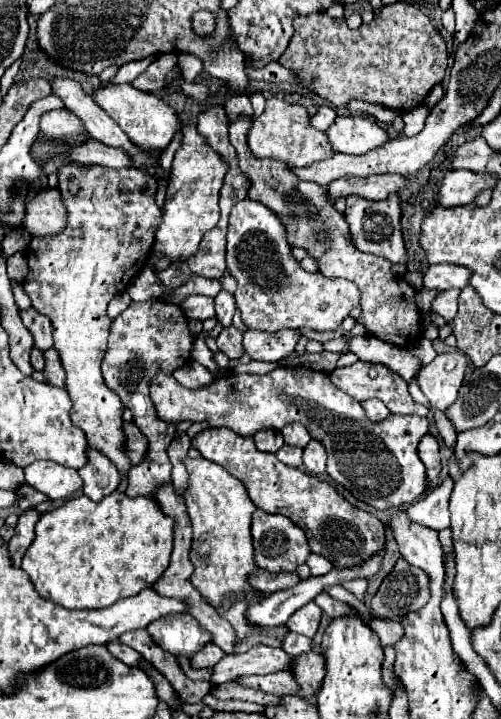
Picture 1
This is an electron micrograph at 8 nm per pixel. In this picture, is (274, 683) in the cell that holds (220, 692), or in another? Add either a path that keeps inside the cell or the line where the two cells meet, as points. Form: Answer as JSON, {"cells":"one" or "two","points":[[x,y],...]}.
{"cells":"two","points":[[234,681],[238,684],[241,684],[242,686],[246,686],[246,688],[253,688],[254,690],[265,692],[266,694],[279,696],[281,699]]}

